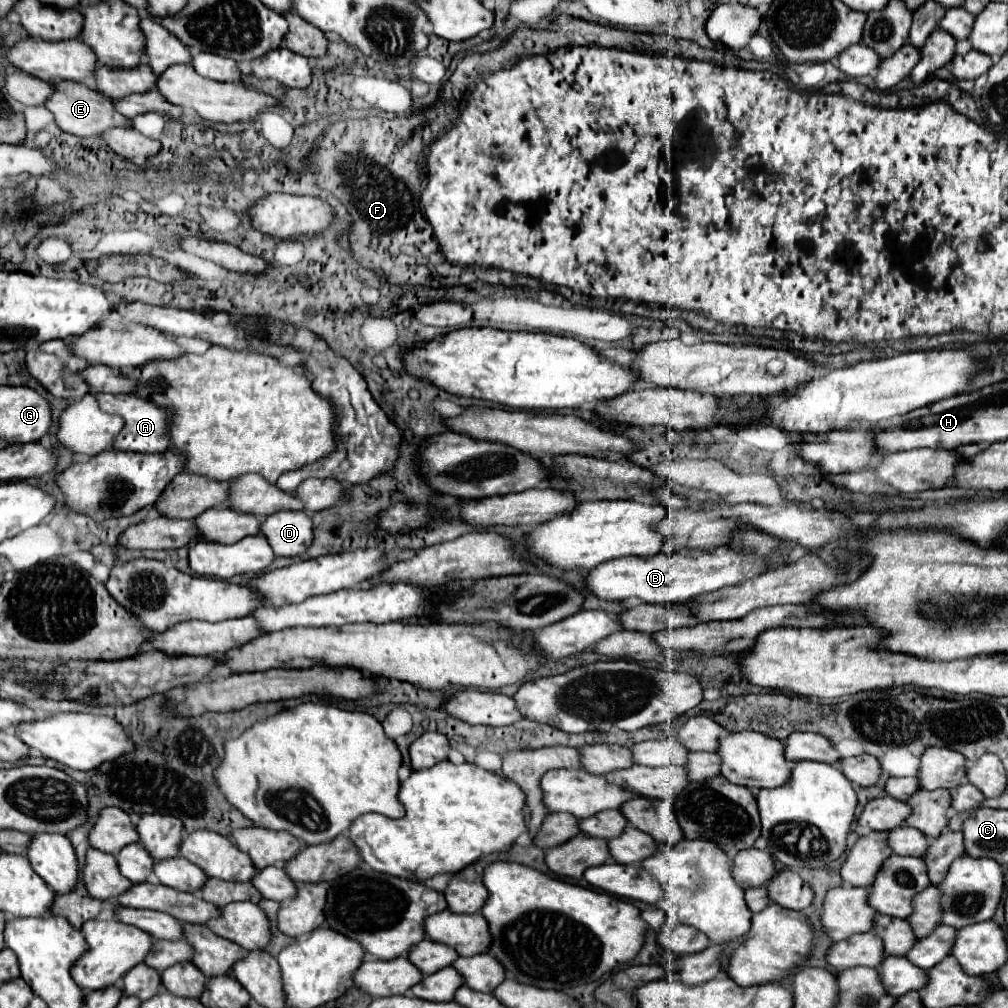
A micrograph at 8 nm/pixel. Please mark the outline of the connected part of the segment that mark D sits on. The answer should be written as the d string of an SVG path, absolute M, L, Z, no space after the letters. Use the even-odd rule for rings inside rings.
M281 511L261 523L261 533L267 537L275 555L297 557L313 545L313 527L307 513Z

